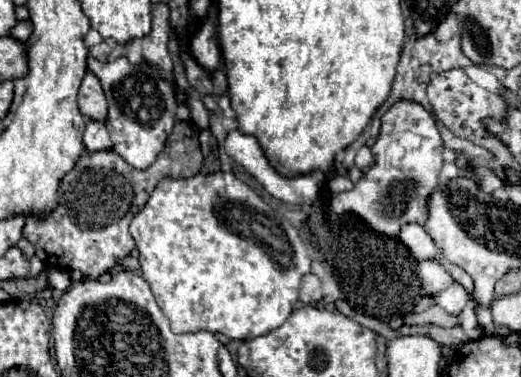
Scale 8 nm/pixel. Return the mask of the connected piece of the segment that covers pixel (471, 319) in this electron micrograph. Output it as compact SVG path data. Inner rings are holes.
M468 301L468 305L464 307L464 311L460 313L460 325L464 327L468 339L478 339L482 333L476 331L478 327L478 321L476 321L476 315L474 315L474 301Z

